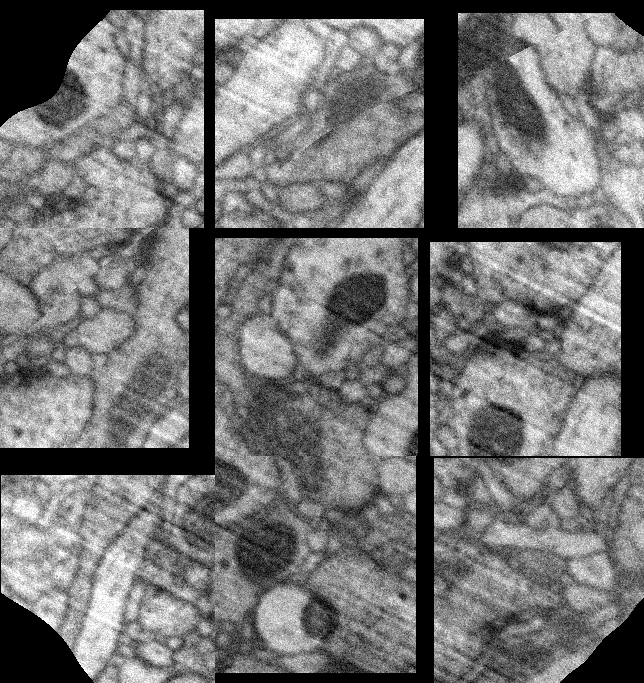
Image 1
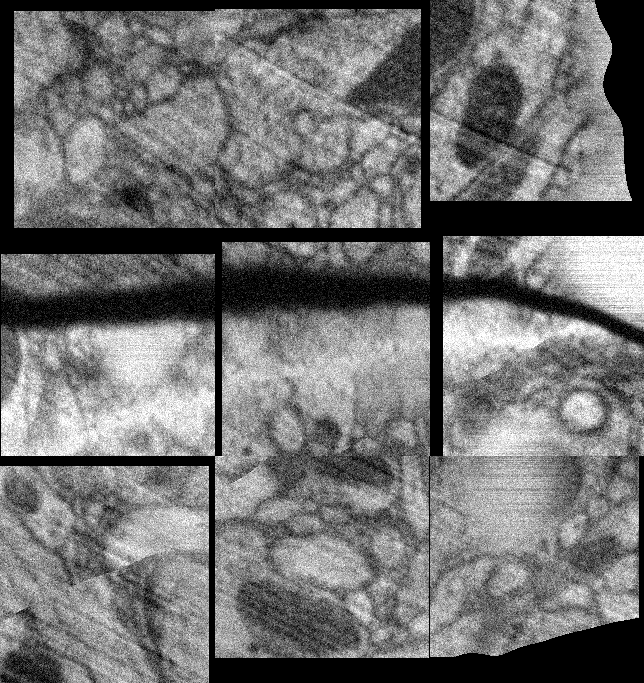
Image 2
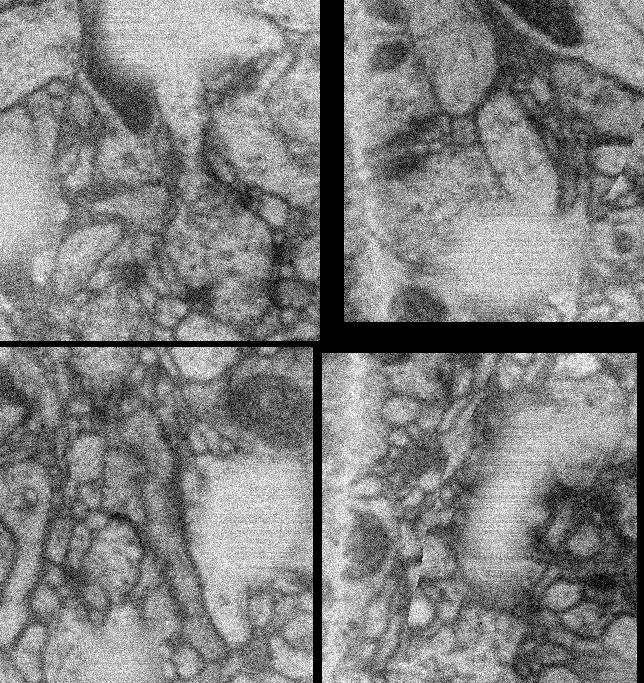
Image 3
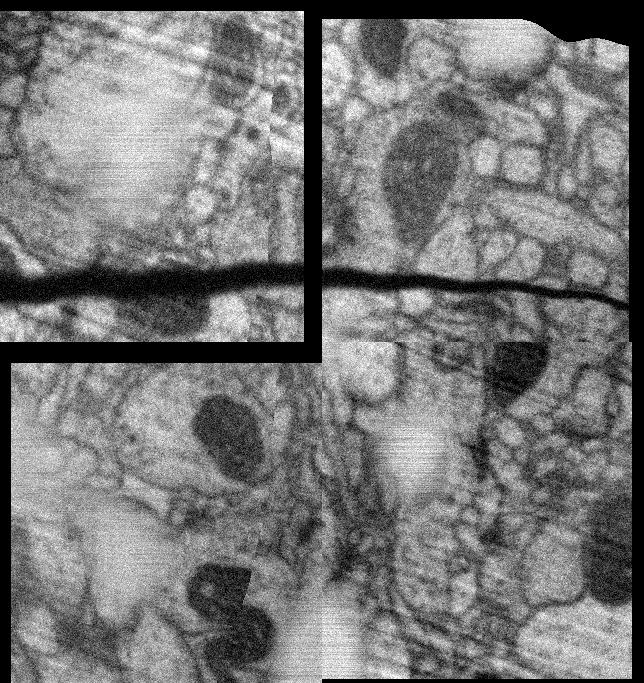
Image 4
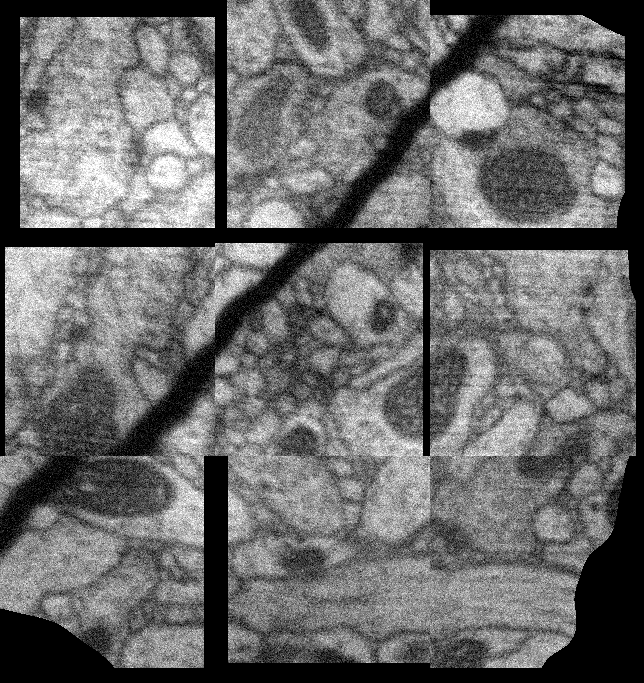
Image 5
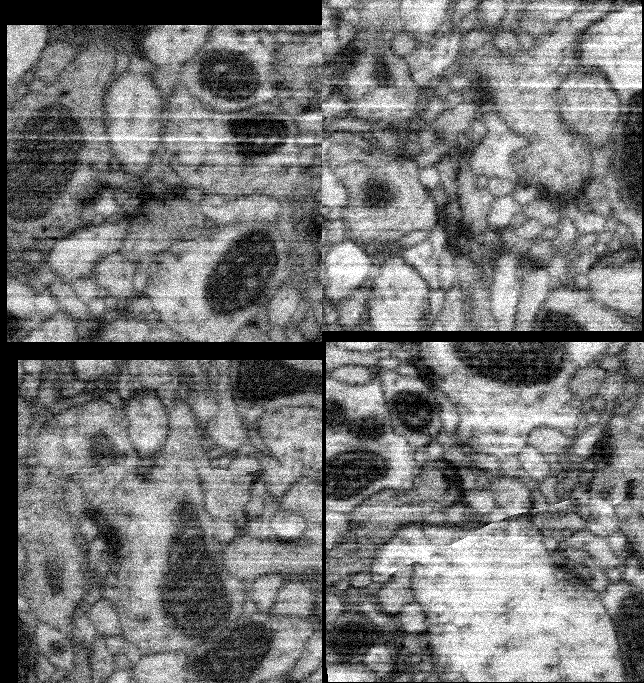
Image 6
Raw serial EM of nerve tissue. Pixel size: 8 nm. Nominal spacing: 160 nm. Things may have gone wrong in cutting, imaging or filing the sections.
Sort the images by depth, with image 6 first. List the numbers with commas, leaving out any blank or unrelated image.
6, 4, 3, 1, 5, 2

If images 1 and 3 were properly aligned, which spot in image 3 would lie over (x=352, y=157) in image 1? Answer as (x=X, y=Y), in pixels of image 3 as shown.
(x=130, y=159)

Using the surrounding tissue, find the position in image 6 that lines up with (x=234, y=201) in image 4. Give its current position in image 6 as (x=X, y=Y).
(x=639, y=514)

